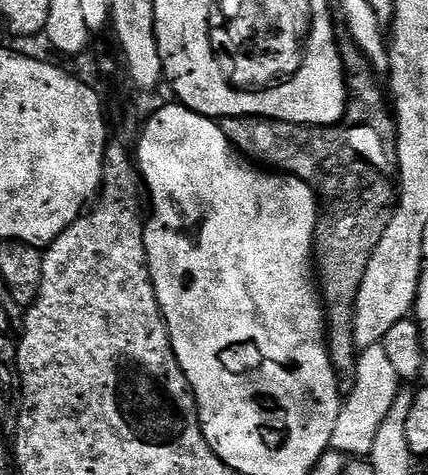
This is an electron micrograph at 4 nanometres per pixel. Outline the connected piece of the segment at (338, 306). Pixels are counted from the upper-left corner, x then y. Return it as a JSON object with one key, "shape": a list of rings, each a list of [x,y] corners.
{"shape":[[[370,67],[350,69],[349,72],[349,92],[355,100],[364,108],[367,113],[364,114],[363,120],[367,124],[355,124],[352,128],[343,128],[344,126],[320,126],[318,124],[294,124],[293,122],[281,122],[280,120],[270,120],[269,118],[261,118],[260,116],[230,116],[221,121],[221,127],[225,138],[229,138],[229,142],[244,157],[250,158],[252,161],[258,162],[260,165],[266,166],[271,170],[278,170],[280,173],[288,176],[296,176],[307,181],[312,188],[315,189],[315,195],[320,206],[319,221],[315,223],[315,247],[313,249],[313,264],[317,269],[317,280],[321,285],[321,296],[325,301],[326,307],[329,309],[329,351],[332,361],[340,373],[350,373],[353,368],[353,354],[351,356],[351,340],[356,339],[355,335],[355,299],[359,293],[361,282],[365,278],[365,270],[369,266],[369,258],[373,254],[373,250],[379,245],[379,240],[383,236],[384,230],[387,228],[389,213],[393,208],[393,201],[397,196],[397,161],[395,159],[395,121],[390,115],[383,113],[383,96],[385,100],[385,92],[379,89],[379,84],[375,81],[376,73]]]}

